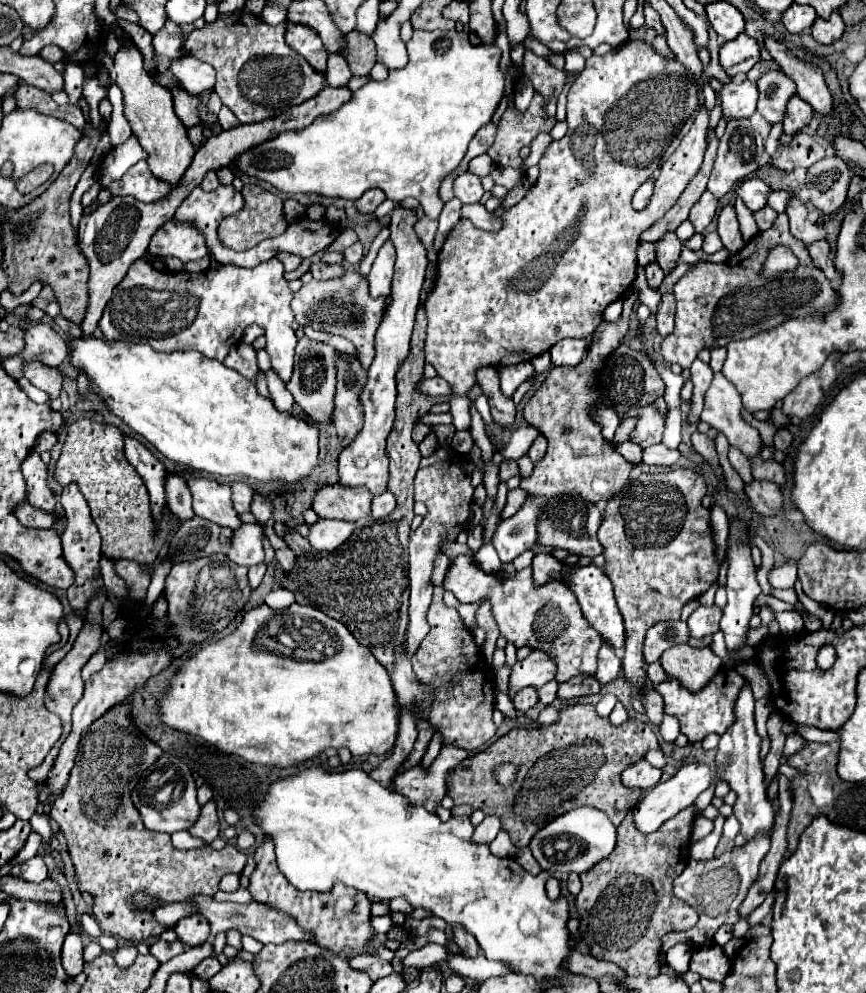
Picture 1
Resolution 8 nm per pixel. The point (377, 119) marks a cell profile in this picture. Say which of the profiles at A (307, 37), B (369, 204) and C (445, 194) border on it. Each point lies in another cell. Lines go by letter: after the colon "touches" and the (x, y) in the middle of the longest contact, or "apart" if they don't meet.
A: apart
B: touches (374, 188)
C: touches (439, 187)

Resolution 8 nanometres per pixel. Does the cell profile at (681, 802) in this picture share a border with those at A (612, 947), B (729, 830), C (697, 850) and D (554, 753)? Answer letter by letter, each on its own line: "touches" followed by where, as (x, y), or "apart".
A: touches (660, 824)
B: apart
C: apart
D: touches (639, 799)

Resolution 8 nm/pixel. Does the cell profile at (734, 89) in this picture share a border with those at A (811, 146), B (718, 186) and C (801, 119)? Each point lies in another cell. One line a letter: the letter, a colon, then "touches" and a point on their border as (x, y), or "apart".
A: apart
B: touches (738, 118)
C: apart

